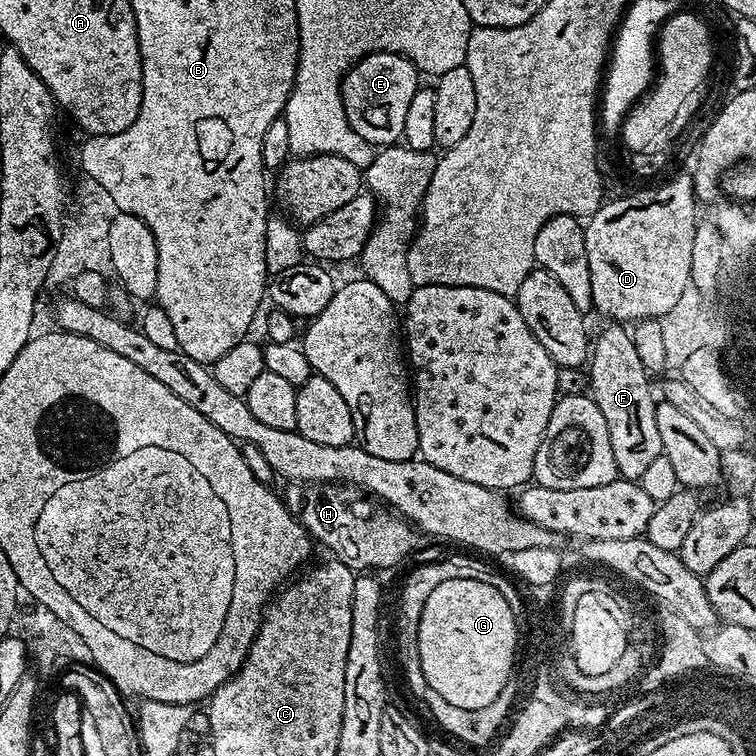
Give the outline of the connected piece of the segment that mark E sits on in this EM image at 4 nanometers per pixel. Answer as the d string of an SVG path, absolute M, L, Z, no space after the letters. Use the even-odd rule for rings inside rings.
M370 52L349 68L340 84L342 106L346 110L348 124L358 135L361 141L376 144L375 146L392 146L403 137L406 126L406 109L410 106L410 98L414 98L418 87L418 69L411 60L393 52Z

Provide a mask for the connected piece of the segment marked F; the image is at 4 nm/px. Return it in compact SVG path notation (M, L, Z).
M610 322L593 341L588 363L589 387L592 400L602 411L610 431L617 475L621 479L639 481L654 460L663 455L660 430L656 425L656 397L629 329L618 322Z

